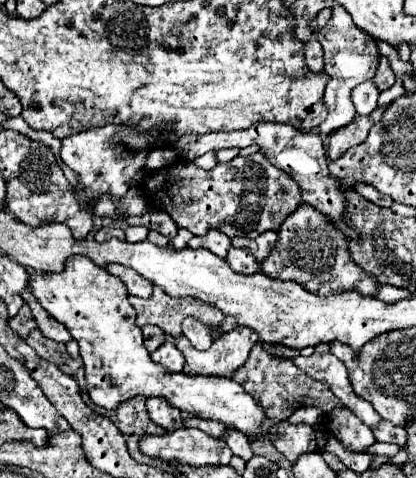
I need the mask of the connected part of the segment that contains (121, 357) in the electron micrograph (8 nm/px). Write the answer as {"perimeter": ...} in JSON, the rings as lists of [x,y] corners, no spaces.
{"perimeter":[[[72,256],[64,262],[62,272],[30,272],[28,286],[34,298],[46,308],[46,312],[62,322],[74,340],[78,340],[80,356],[86,368],[88,394],[94,404],[112,410],[118,406],[118,402],[138,394],[146,398],[162,396],[172,406],[198,418],[218,420],[246,436],[272,438],[270,430],[262,432],[262,424],[268,420],[264,408],[234,380],[218,376],[186,376],[182,372],[172,374],[154,364],[144,346],[142,330],[134,324],[136,312],[128,302],[128,292],[122,280],[92,264],[92,260],[84,256]]]}

